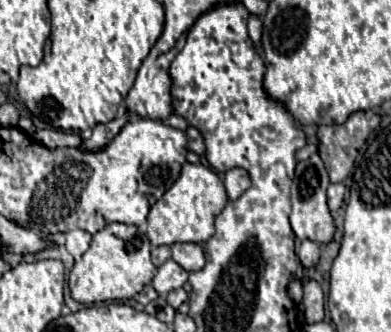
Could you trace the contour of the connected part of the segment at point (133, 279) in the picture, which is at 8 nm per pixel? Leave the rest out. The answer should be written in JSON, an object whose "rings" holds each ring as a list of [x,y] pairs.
{"rings":[[[108,224],[92,236],[90,248],[74,264],[68,286],[76,302],[94,304],[104,300],[130,300],[134,298],[156,274],[150,258],[150,240],[136,226]]]}

